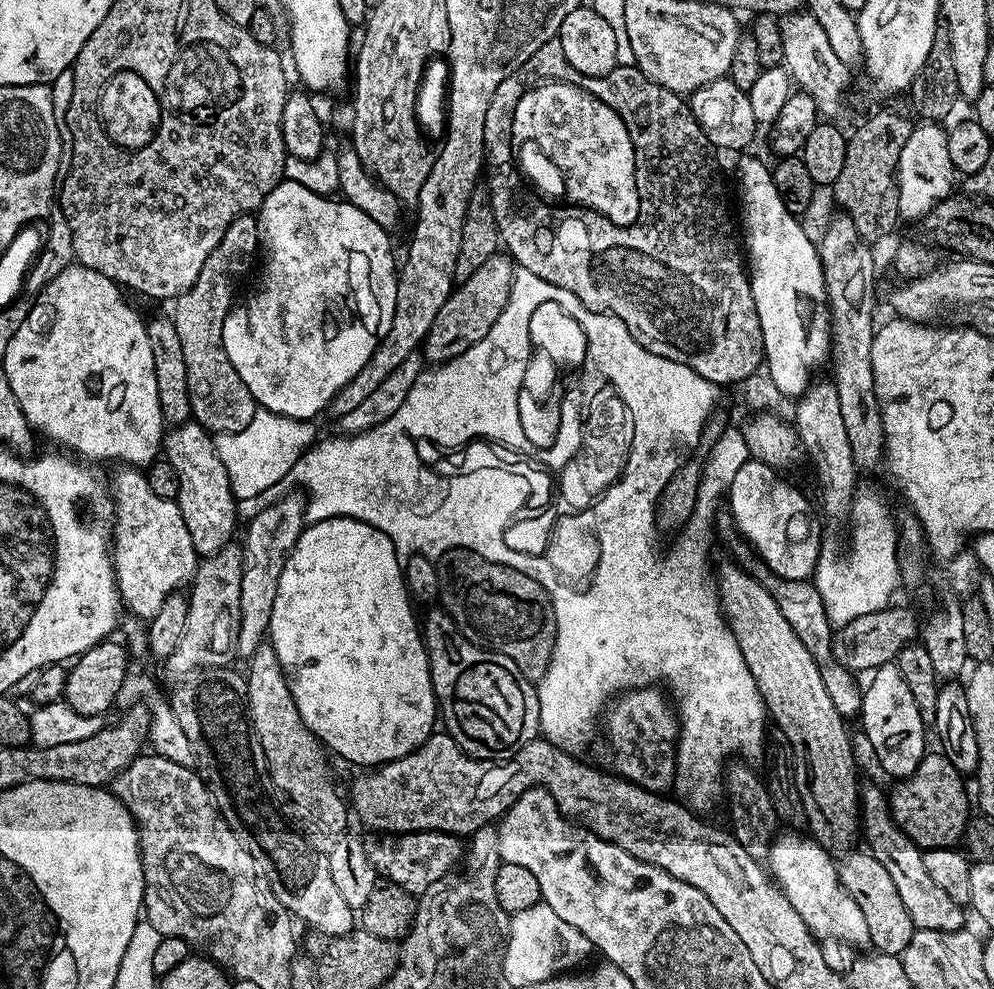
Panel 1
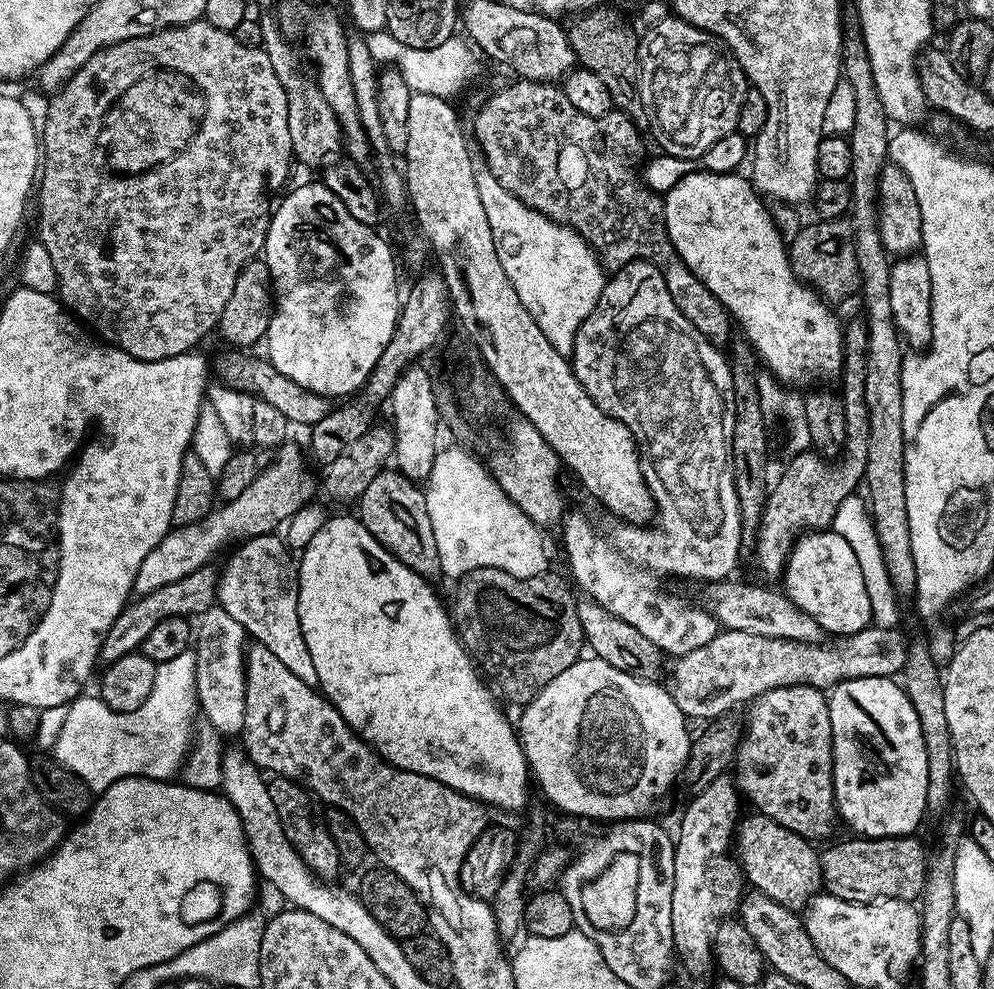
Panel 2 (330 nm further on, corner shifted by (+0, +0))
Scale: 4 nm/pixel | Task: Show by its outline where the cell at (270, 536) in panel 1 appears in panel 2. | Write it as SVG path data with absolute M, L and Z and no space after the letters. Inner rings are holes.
M219 606L207 608L198 617L198 627L194 632L194 651L196 653L196 704L204 711L204 716L212 731L219 732L221 737L239 737L244 731L246 718L246 692L244 690L244 658L246 655L246 633L242 622L237 622Z

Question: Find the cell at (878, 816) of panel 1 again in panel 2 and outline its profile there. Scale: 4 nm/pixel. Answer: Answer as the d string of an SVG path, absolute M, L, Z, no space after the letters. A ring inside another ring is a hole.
M809 684L782 686L757 696L751 701L748 710L748 728L746 724L734 761L734 783L743 799L745 796L756 807L753 809L759 815L786 826L786 830L794 830L805 840L827 841L827 836L838 825L836 799L832 789L832 731L827 695Z

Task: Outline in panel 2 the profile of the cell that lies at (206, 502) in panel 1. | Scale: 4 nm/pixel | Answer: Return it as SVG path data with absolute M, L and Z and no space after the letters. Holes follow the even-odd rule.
M279 535L249 536L239 545L240 548L228 560L228 565L218 572L216 581L216 599L219 607L230 614L237 622L242 622L245 633L255 643L266 646L270 654L278 657L278 662L294 674L294 678L302 678L302 682L318 685L318 674L314 670L314 661L310 658L310 650L306 650L306 638L302 638L302 626L298 618L298 586L300 578L297 565L294 563L293 553Z

